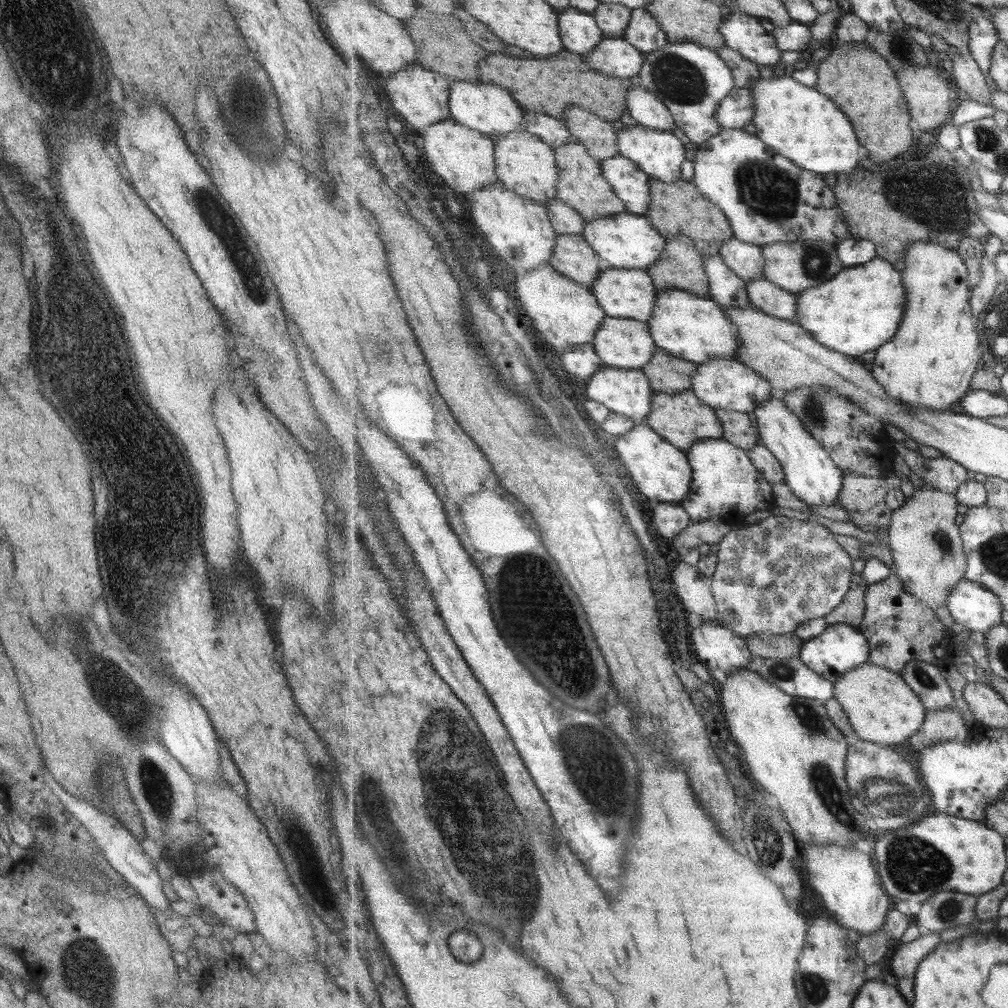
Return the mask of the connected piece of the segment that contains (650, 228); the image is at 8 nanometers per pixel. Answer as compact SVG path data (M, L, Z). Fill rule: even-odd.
M625 212L614 216L587 222L582 235L595 249L600 258L602 270L610 268L645 269L650 267L659 256L663 256L666 237L655 228L646 215Z

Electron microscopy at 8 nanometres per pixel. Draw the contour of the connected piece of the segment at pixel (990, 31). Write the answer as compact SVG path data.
M984 11L975 17L975 21L971 24L969 37L970 52L979 63L984 74L990 75L993 52L1001 40L997 28L991 21L991 13Z

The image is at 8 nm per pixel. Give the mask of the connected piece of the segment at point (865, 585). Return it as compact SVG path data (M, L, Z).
M860 574L855 577L851 591L846 599L833 612L826 616L827 622L832 624L847 623L859 629L866 615L866 595L870 584Z

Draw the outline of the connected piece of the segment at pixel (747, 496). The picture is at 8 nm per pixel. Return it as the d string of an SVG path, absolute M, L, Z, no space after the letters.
M704 438L699 439L686 454L693 469L693 484L690 493L679 503L693 523L716 518L722 520L727 516L743 518L747 514L776 506L773 501L773 486L755 467L747 450L738 448L725 438Z

